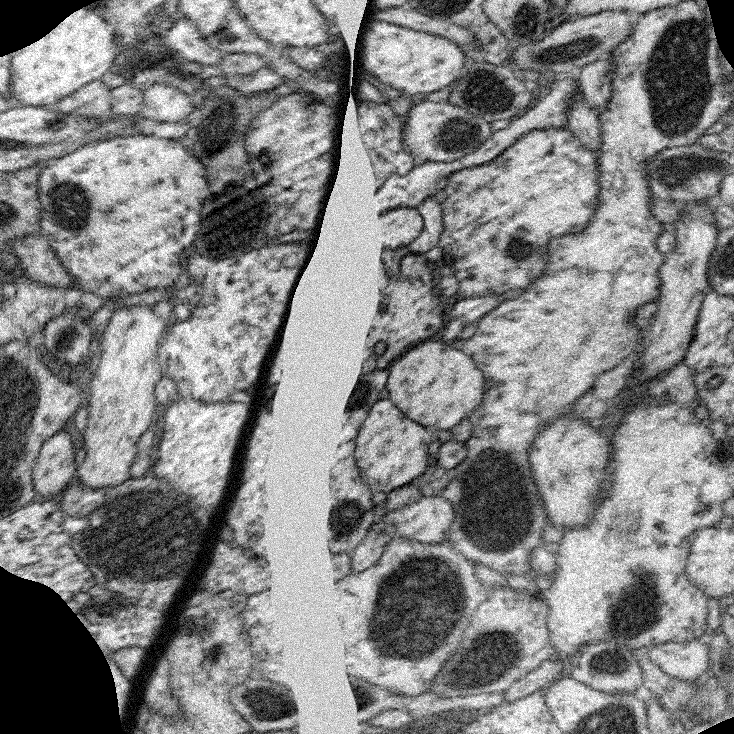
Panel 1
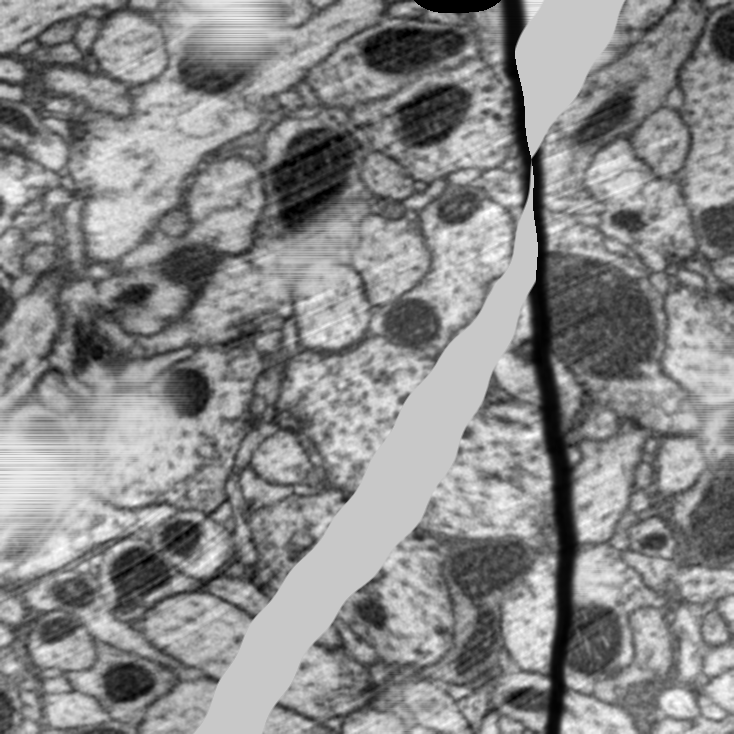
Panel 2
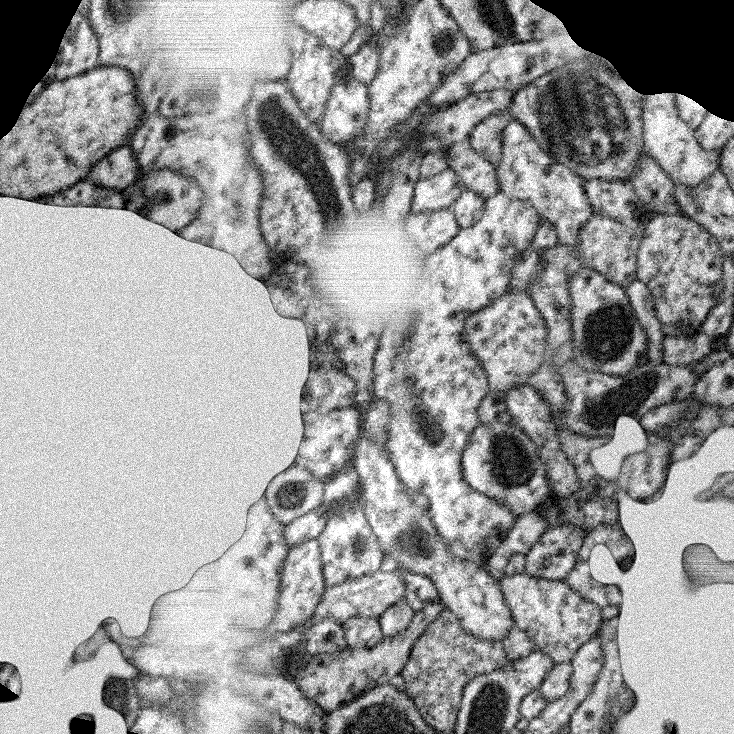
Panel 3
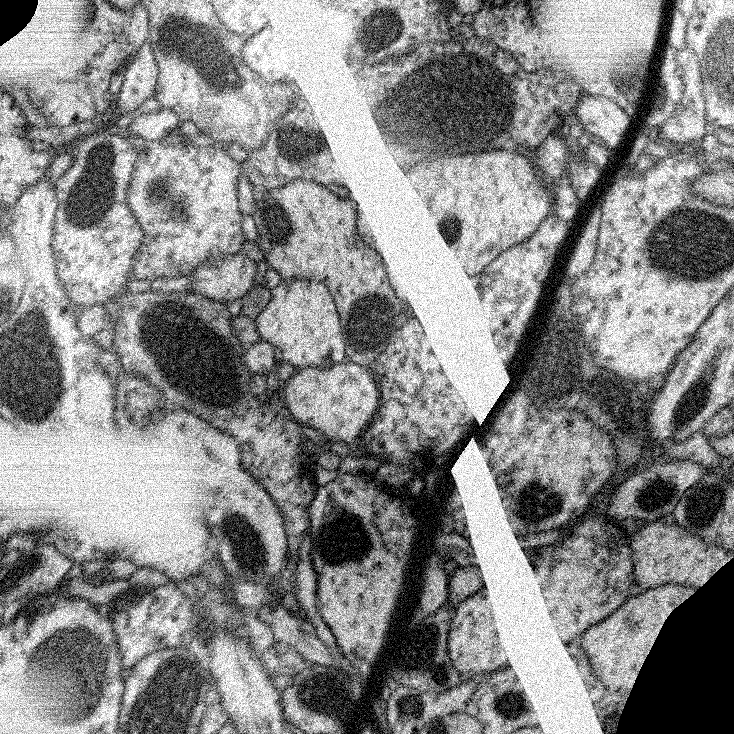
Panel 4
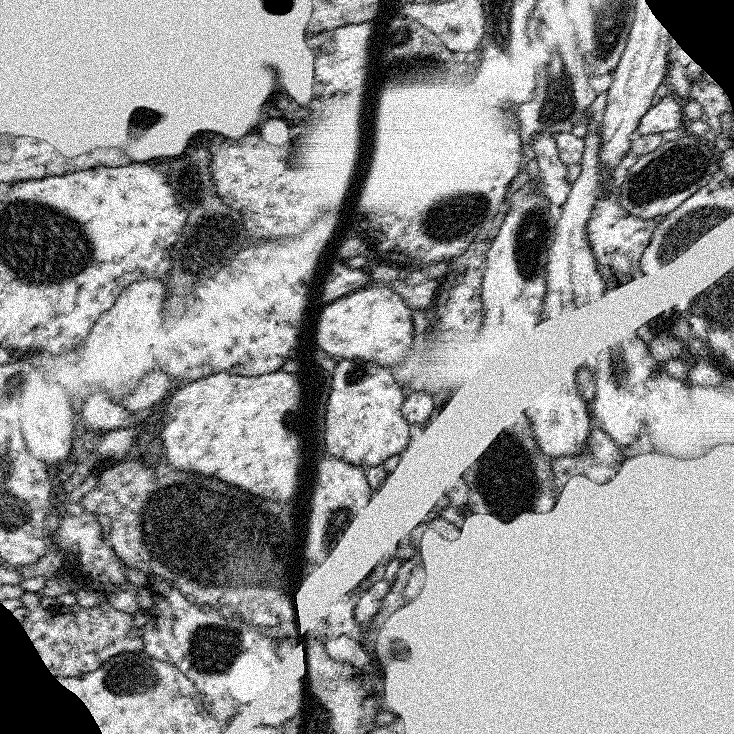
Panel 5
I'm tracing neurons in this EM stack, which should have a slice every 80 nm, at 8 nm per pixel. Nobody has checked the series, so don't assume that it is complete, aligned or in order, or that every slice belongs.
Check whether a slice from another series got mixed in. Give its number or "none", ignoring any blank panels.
3

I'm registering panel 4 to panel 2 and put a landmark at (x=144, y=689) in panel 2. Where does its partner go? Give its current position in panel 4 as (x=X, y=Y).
(x=521, y=696)

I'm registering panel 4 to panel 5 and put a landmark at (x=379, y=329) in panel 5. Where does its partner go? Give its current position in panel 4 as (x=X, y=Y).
(x=332, y=403)

